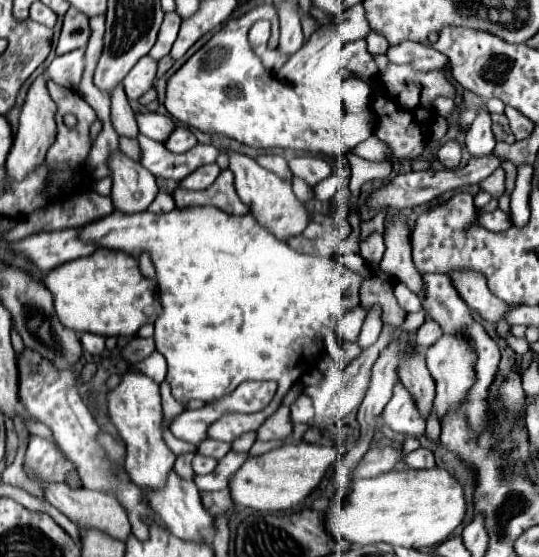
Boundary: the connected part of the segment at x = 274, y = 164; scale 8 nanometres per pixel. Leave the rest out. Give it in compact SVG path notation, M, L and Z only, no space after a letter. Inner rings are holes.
M266 155L266 157L258 157L256 159L262 167L266 167L268 171L274 171L276 175L280 175L282 179L286 179L288 183L292 183L292 173L288 169L288 163L284 157L278 157L278 155Z

